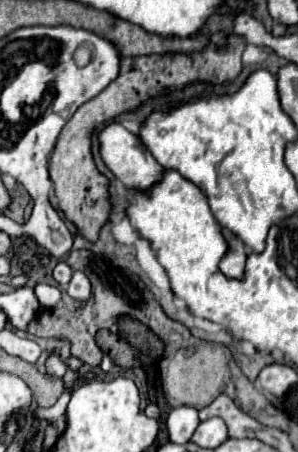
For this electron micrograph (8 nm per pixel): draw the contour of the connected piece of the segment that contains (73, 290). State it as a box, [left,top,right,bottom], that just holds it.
[66,272,90,302]

